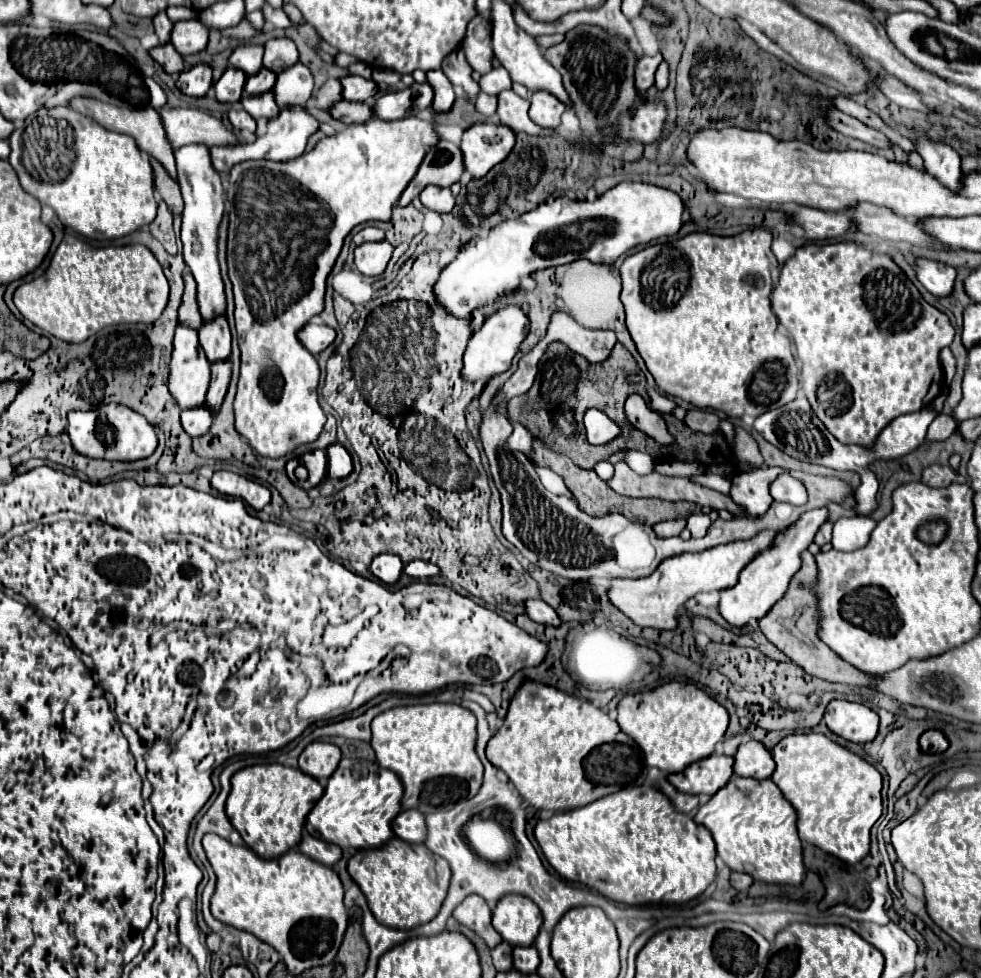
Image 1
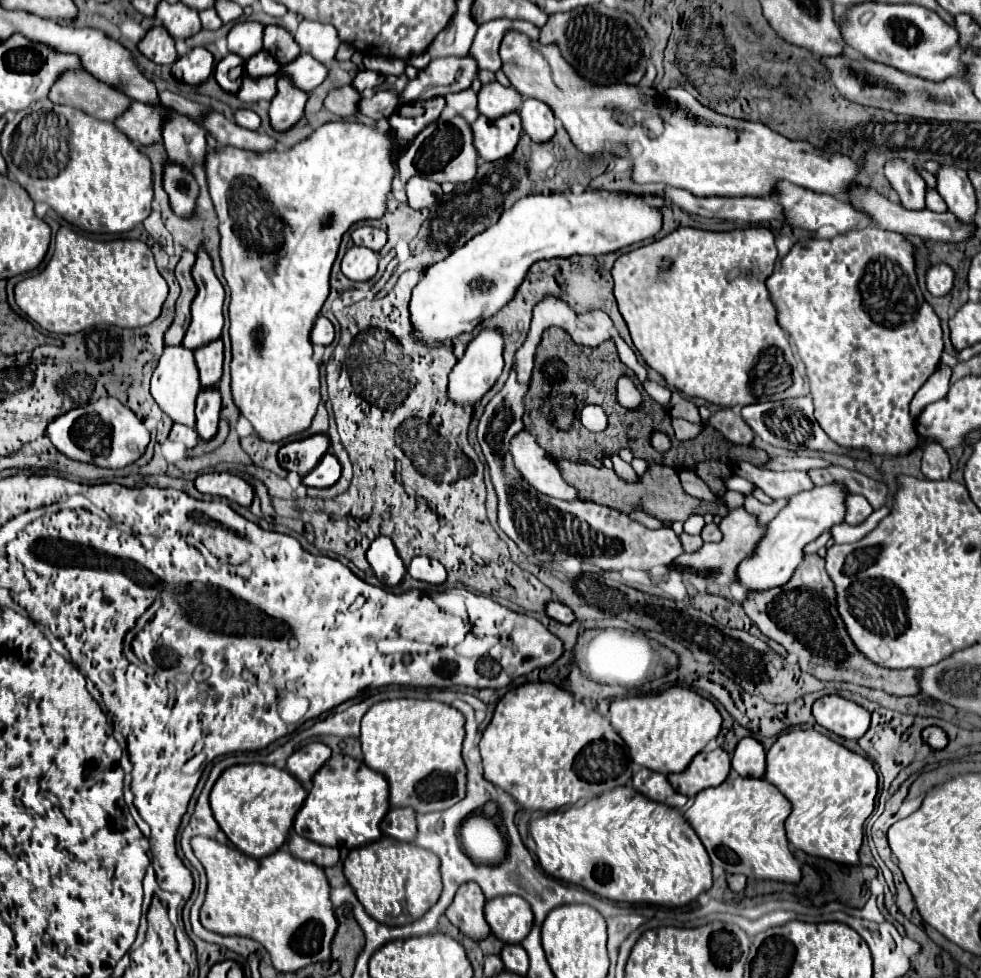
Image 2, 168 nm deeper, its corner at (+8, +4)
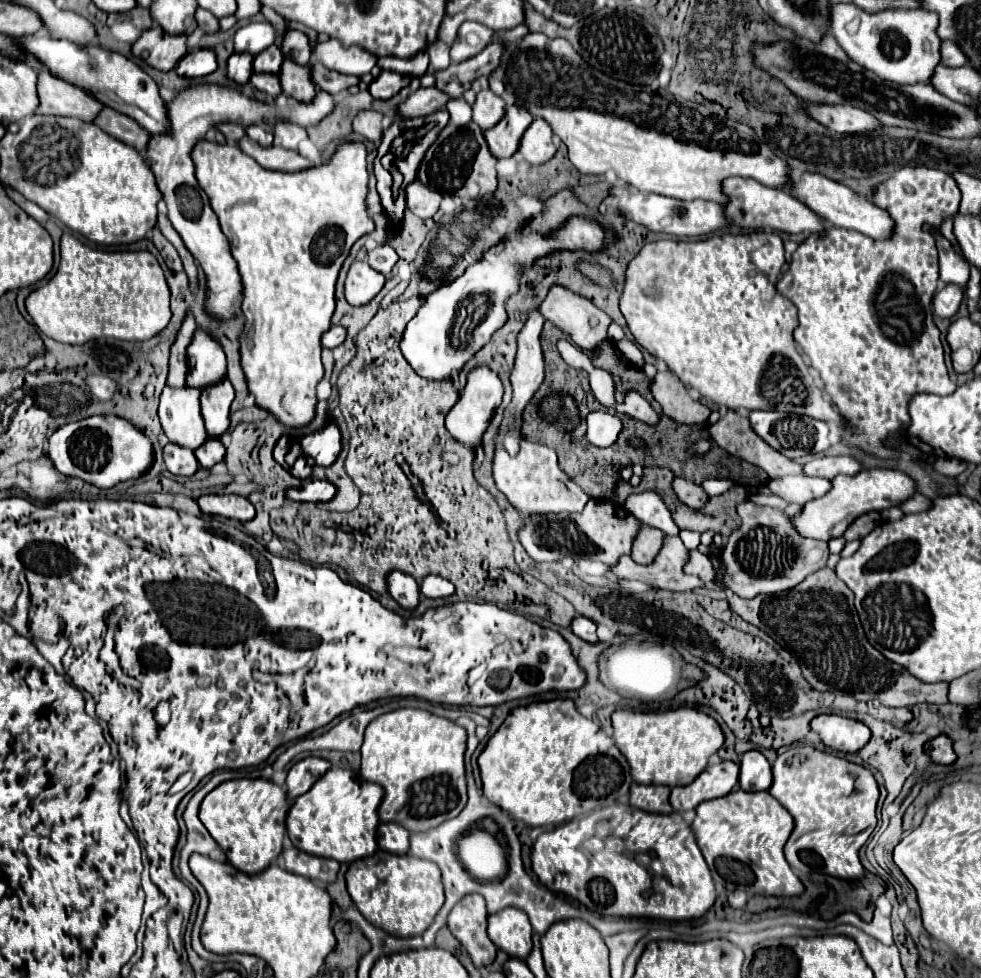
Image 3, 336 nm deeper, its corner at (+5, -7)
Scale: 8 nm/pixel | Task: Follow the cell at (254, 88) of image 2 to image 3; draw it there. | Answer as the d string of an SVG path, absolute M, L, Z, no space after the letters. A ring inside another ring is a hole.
M253 74L249 80L251 88L261 90L273 98L277 98L281 94L281 84L279 84L279 76L261 76L261 74Z

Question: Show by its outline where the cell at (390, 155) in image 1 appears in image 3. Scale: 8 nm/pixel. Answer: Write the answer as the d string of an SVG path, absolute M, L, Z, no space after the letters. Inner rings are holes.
M199 140L197 146L193 148L193 160L195 160L195 168L197 168L197 180L199 186L205 190L205 194L209 196L211 208L219 218L221 230L229 240L231 246L231 254L237 262L239 274L241 274L241 282L243 282L243 306L241 312L245 316L245 326L243 332L239 336L239 344L241 344L241 368L245 372L245 380L247 380L247 388L249 394L255 400L255 406L259 406L261 410L269 412L277 422L289 426L289 428L305 428L307 424L313 422L315 418L315 406L317 406L317 396L315 396L315 388L323 378L323 364L321 364L321 336L323 332L329 330L331 326L331 316L335 312L335 282L337 282L337 274L343 266L343 260L349 256L351 246L363 236L375 230L375 222L371 220L371 216L367 214L367 192L369 192L369 172L367 172L367 150L363 142L345 142L339 144L337 150L333 152L333 156L327 162L321 162L317 166L311 168L303 168L299 172L277 172L277 170L267 170L263 166L259 166L257 162L253 162L249 156L245 156L235 144L215 144L215 142L205 142Z

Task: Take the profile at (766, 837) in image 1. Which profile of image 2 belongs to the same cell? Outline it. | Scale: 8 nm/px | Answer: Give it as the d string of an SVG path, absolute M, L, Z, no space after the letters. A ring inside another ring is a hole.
M728 777L722 785L700 791L684 817L696 829L712 865L722 867L726 873L742 873L748 879L798 883L800 865L790 853L784 833L784 821L790 811L790 801L766 779ZM726 851L734 853L738 859L730 861Z

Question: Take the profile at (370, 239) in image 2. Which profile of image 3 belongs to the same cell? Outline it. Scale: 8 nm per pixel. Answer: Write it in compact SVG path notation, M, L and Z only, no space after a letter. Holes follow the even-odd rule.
M381 244L381 246L373 248L373 250L369 250L369 264L371 264L375 270L383 272L383 274L389 274L389 272L391 272L391 268L393 268L395 262L397 262L397 258L399 258L399 256L393 252L393 248L391 248L389 244Z

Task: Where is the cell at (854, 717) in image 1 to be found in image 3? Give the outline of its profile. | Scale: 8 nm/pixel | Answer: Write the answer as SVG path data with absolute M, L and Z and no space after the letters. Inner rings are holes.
M835 714L815 716L811 728L819 732L825 746L839 752L859 752L871 738L871 730L863 722Z

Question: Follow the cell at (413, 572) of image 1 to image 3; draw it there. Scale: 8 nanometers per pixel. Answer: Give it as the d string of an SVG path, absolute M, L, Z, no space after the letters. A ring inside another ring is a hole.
M429 574L421 582L421 594L427 596L427 598L447 598L453 592L455 592L455 586L447 578L443 578L443 576Z

